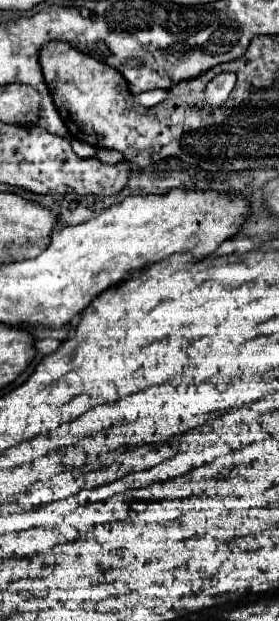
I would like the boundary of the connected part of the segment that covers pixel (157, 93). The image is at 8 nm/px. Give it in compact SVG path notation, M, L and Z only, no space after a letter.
M150 90L150 92L144 92L144 94L136 96L136 100L138 100L142 106L146 106L146 108L160 104L160 102L164 102L166 98L168 98L168 90Z

